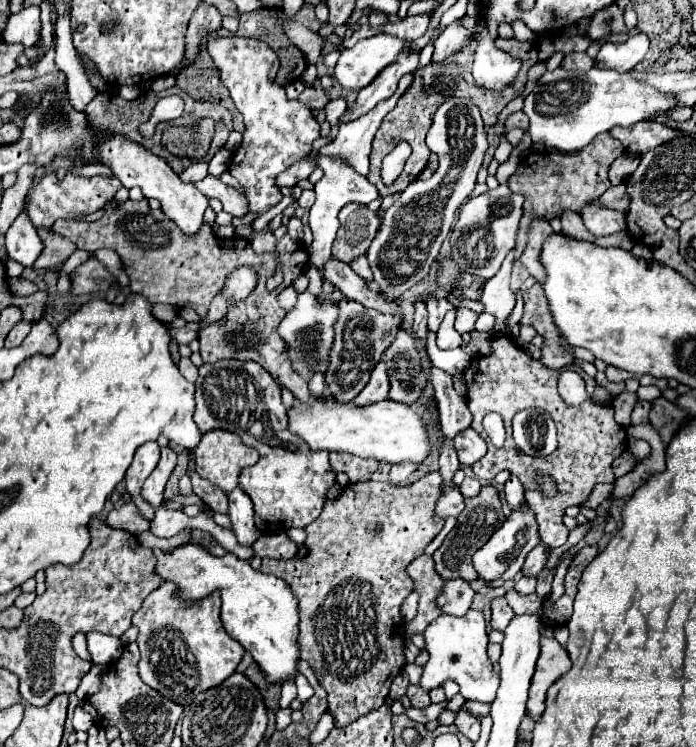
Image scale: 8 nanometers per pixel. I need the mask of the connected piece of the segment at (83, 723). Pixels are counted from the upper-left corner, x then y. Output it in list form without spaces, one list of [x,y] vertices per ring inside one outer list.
[[[80,702],[77,705],[72,719],[72,724],[76,731],[88,731],[89,728],[94,724],[93,717],[83,711],[82,705],[83,702]]]

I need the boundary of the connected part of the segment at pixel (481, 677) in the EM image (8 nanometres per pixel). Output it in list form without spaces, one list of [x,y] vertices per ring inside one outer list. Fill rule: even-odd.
[[[469,610],[463,618],[441,614],[435,622],[427,626],[423,634],[427,642],[425,648],[431,658],[423,666],[425,672],[423,672],[419,686],[425,690],[433,690],[433,688],[439,688],[445,680],[455,680],[465,700],[477,700],[477,702],[491,704],[495,698],[497,686],[499,686],[499,680],[497,680],[499,676],[495,674],[493,665],[487,656],[489,637],[485,620],[483,620],[483,612]]]

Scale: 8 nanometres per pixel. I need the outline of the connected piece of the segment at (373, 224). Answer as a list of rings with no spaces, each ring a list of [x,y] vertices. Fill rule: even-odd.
[[[347,204],[339,212],[341,228],[333,242],[333,258],[351,264],[359,256],[367,254],[371,240],[379,230],[379,218],[363,204]]]

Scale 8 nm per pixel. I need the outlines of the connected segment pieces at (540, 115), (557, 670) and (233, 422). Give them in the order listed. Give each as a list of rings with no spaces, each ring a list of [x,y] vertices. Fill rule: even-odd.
[[[557,68],[553,72],[545,72],[537,80],[533,92],[525,98],[523,112],[531,120],[529,132],[531,132],[533,142],[541,142],[547,148],[555,148],[559,152],[573,152],[573,150],[585,148],[601,132],[609,132],[615,126],[629,128],[641,120],[653,120],[655,114],[669,114],[675,108],[677,108],[675,94],[661,92],[649,84],[643,84],[641,80],[637,80],[629,74],[619,74],[615,70],[599,70],[599,68],[581,72],[581,74],[573,74],[563,68]]]
[[[541,636],[541,654],[537,660],[535,674],[531,678],[529,700],[527,700],[527,712],[533,722],[539,722],[545,710],[547,688],[569,668],[571,668],[571,660],[569,660],[567,650],[555,638]]]
[[[241,360],[203,364],[199,368],[199,378],[195,382],[195,424],[203,434],[215,428],[225,428],[231,432],[235,428],[241,440],[259,452],[259,462],[255,466],[247,466],[239,476],[239,486],[249,494],[255,506],[255,526],[259,532],[305,528],[321,514],[323,504],[327,500],[327,490],[335,484],[335,472],[329,464],[329,452],[309,450],[309,446],[305,446],[301,438],[289,432],[287,410],[281,402],[281,388],[259,364]]]

